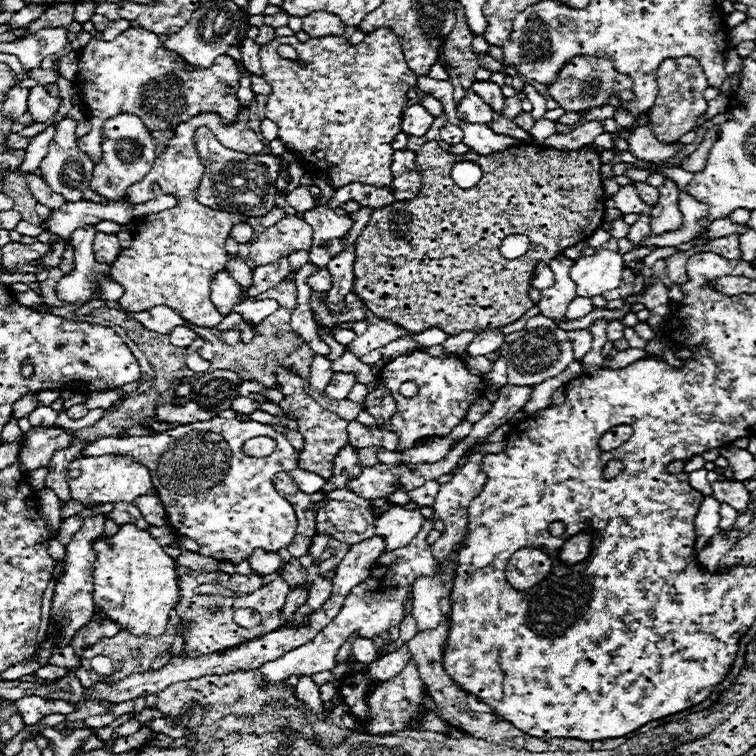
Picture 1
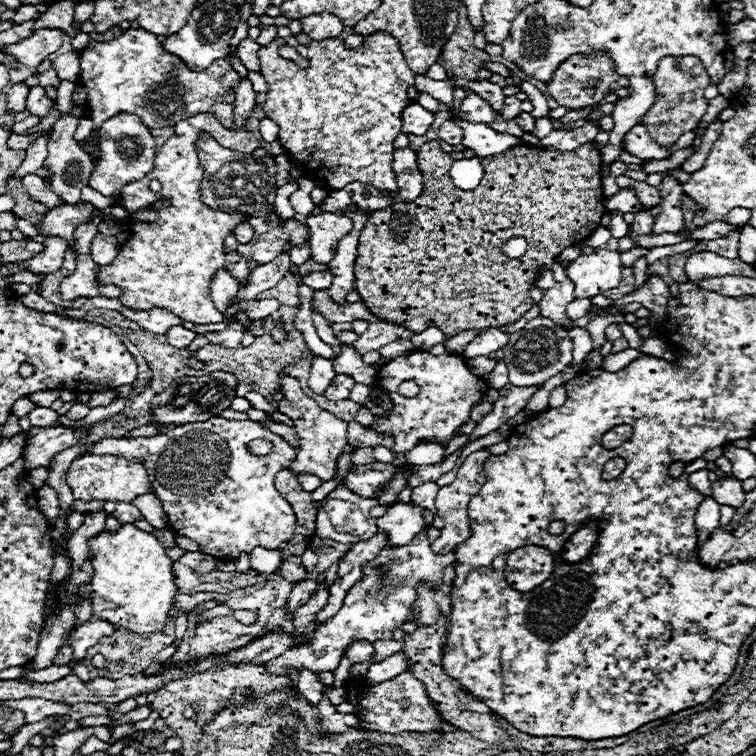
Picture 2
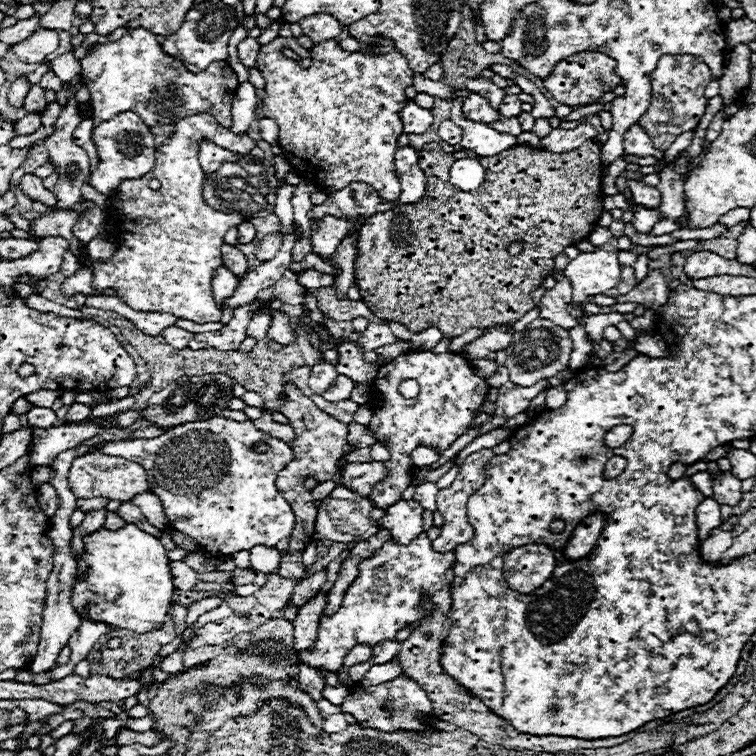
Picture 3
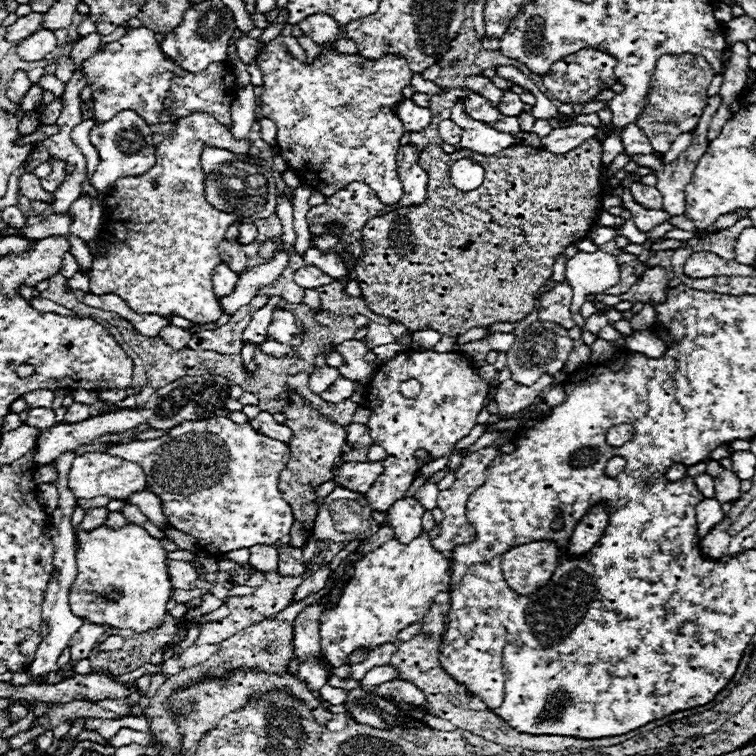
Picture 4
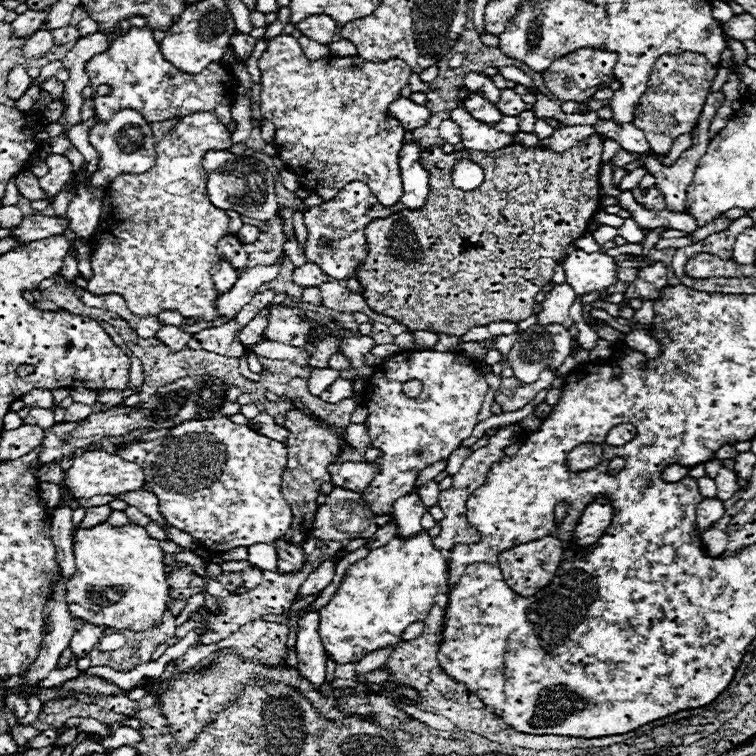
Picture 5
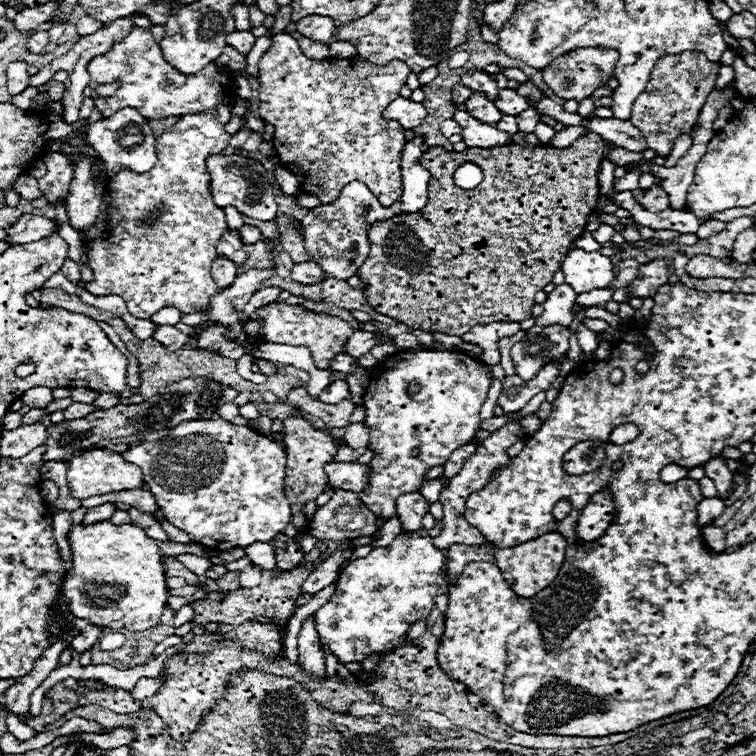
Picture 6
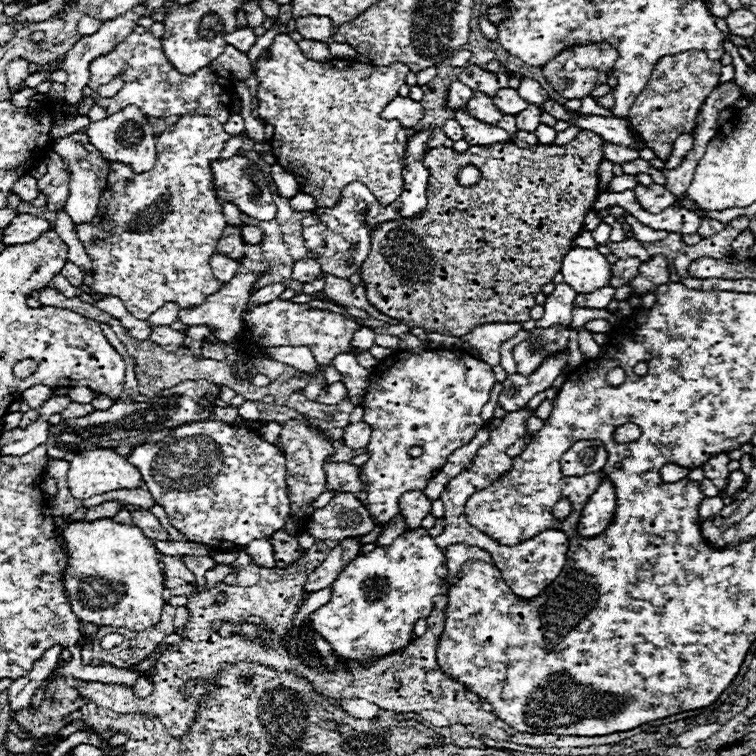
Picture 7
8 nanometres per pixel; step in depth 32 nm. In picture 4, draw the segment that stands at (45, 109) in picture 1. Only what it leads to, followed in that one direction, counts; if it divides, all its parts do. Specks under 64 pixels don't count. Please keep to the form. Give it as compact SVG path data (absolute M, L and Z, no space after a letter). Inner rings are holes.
M34 84L34 86L30 86L30 90L26 92L26 96L24 96L22 102L18 104L18 108L24 110L24 112L30 112L32 108L36 108L36 106L40 104L40 100L42 100L42 88L40 88L38 84Z

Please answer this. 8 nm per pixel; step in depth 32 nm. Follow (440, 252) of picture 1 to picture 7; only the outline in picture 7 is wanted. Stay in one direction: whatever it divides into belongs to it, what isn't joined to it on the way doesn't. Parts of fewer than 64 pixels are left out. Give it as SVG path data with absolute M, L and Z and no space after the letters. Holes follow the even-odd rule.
M580 132L572 142L566 146L554 146L554 144L536 144L528 148L518 148L514 142L496 142L490 146L470 146L466 152L456 152L452 148L430 148L422 162L430 170L428 178L428 206L416 214L416 218L400 218L396 222L386 222L384 226L378 226L372 232L372 250L368 258L364 260L364 266L360 268L362 282L368 294L368 300L372 306L376 306L380 312L384 312L390 318L398 318L410 328L424 328L426 332L440 332L446 336L462 338L464 334L472 332L476 326L482 324L494 324L494 322L528 322L530 310L536 306L536 294L542 292L542 286L552 282L552 278L558 274L561 268L562 256L570 250L572 240L582 232L584 226L584 214L592 210L592 204L598 196L598 166L602 162L602 146L604 140L598 134ZM464 166L474 166L480 172L480 180L474 186L460 186L458 184L458 172Z

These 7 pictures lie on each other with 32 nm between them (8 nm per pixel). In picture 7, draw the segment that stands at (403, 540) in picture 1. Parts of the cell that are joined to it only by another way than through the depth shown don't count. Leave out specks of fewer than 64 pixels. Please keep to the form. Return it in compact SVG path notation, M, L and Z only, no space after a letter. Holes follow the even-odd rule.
M410 490L400 498L400 514L410 530L420 528L420 522L432 514L432 500L422 490Z

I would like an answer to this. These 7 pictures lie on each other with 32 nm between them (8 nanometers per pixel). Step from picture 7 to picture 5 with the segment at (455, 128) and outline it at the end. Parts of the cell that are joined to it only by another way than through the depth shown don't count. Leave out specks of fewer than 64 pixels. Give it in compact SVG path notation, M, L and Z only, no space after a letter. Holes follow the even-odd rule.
M444 120L442 124L440 124L440 136L446 140L446 142L450 142L450 144L458 144L462 138L460 138L460 126L454 122L454 120Z

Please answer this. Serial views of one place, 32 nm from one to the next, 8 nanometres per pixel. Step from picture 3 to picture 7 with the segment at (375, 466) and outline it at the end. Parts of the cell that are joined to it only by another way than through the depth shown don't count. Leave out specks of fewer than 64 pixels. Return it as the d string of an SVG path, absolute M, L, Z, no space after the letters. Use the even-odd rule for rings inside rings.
M326 462L324 474L326 474L326 490L328 492L352 492L356 494L362 490L362 484L358 480L358 466L350 466L346 462Z

